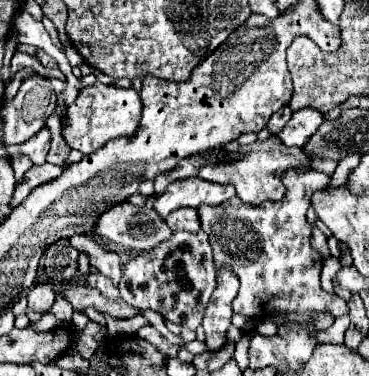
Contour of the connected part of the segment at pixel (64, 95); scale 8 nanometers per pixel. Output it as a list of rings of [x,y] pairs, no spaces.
[[[65,83],[64,90],[57,95],[57,105],[70,105],[78,96],[78,90],[69,83]]]

